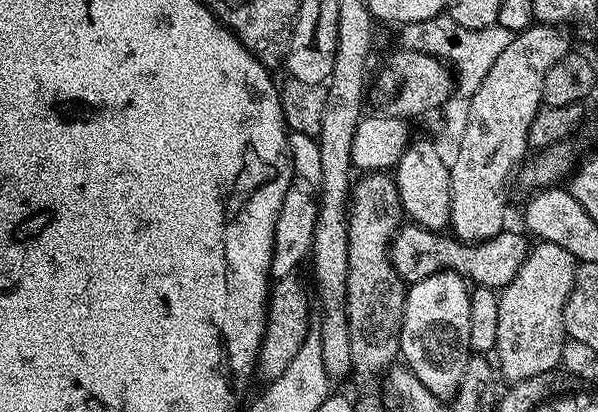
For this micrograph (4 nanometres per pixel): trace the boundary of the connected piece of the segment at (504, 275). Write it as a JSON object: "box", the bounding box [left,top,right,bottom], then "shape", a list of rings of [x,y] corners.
{"box":[389,224,531,291],"shape":[[[416,224],[408,225],[398,225],[389,244],[389,261],[405,284],[418,282],[440,270],[454,270],[470,283],[500,291],[517,275],[531,249],[530,239],[524,233],[516,234],[512,228],[502,230],[485,242],[464,244],[448,233],[426,230]]]}

